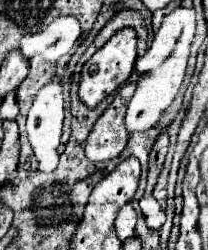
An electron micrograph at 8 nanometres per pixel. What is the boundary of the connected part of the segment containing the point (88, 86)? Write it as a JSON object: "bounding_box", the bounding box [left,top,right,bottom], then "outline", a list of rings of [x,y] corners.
{"bounding_box":[80,28,136,108],"outline":[[[124,28],[116,32],[84,66],[80,72],[80,100],[88,108],[96,108],[102,100],[106,100],[114,90],[118,90],[120,84],[124,84],[132,70],[136,60],[136,32],[132,28]]]}

